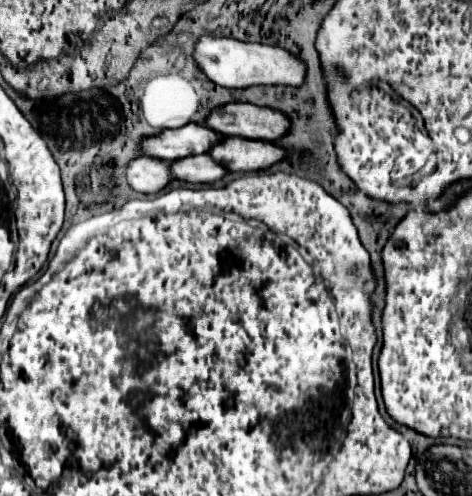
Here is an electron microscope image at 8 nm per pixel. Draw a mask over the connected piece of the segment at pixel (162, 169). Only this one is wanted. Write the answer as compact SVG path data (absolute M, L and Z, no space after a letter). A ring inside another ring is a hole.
M150 156L132 160L126 170L126 178L134 190L144 194L156 194L176 180L170 174L170 162L164 162L160 158L150 158Z

